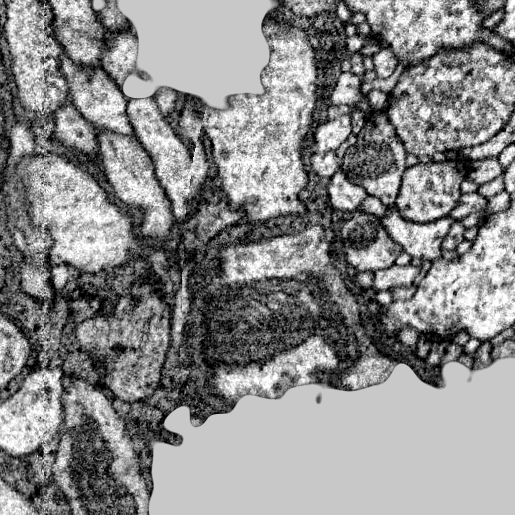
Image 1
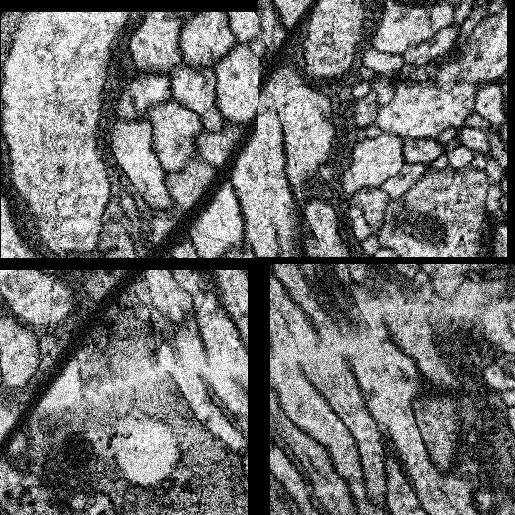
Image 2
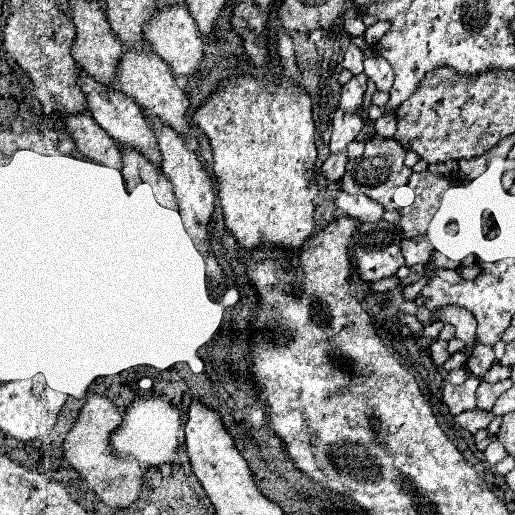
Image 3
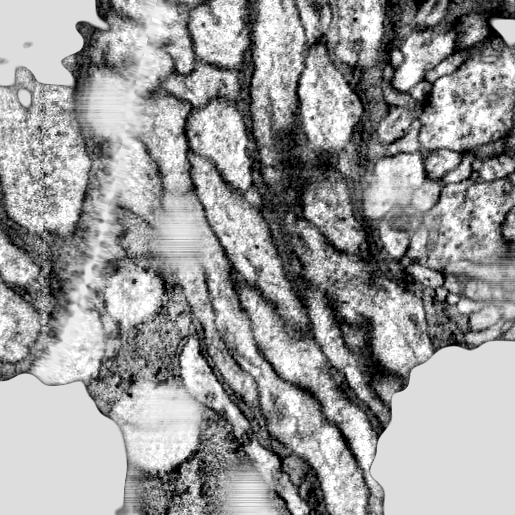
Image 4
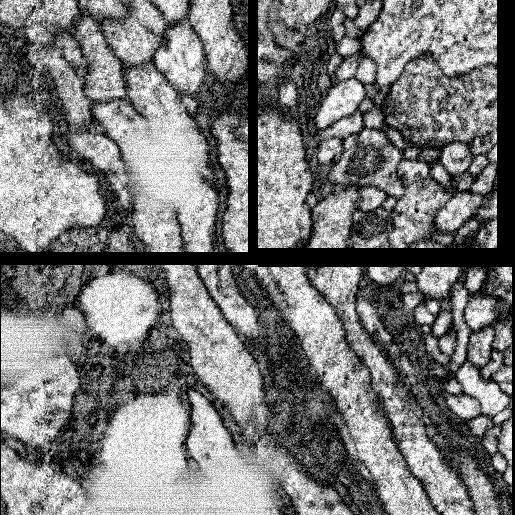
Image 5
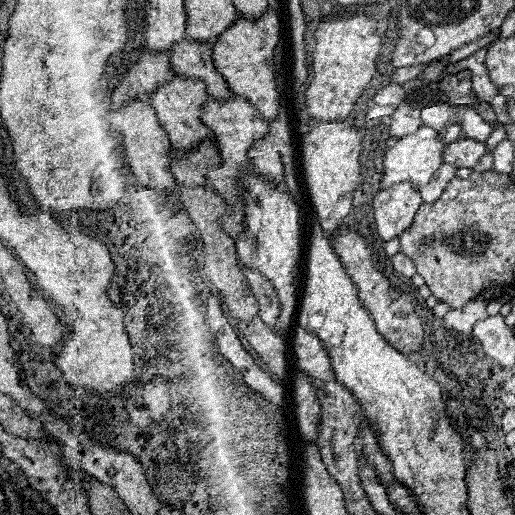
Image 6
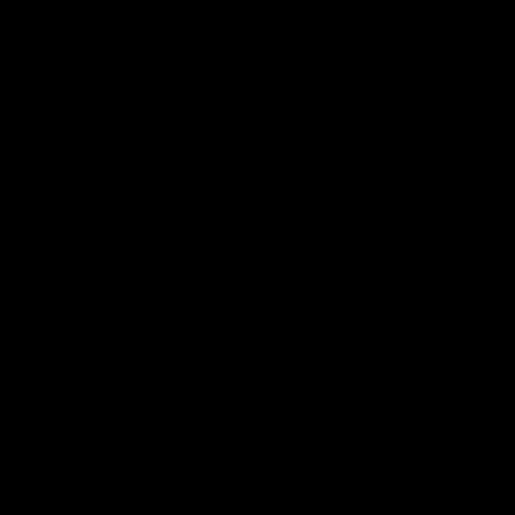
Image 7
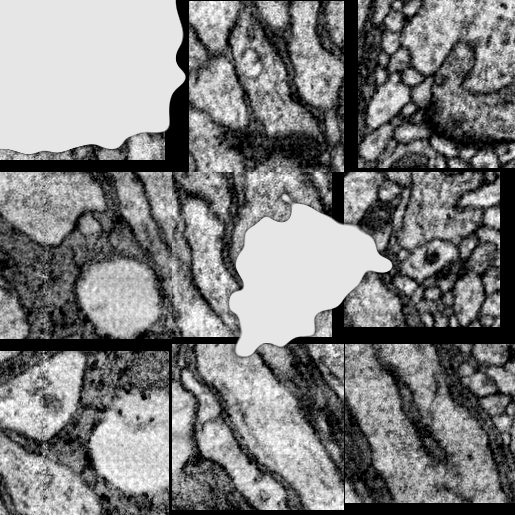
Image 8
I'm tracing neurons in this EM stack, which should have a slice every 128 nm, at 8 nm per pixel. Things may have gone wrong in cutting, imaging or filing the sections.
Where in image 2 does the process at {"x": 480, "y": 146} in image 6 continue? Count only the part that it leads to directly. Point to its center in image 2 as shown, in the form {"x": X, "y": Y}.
{"x": 415, "y": 151}

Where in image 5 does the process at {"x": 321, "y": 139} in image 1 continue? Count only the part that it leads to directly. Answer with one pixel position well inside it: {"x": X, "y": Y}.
{"x": 343, "y": 100}

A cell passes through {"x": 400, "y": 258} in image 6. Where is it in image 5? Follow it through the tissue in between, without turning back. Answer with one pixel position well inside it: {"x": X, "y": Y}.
{"x": 435, "y": 283}

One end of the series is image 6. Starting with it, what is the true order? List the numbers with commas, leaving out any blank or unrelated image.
6, 2, 4, 8, 5, 3, 1

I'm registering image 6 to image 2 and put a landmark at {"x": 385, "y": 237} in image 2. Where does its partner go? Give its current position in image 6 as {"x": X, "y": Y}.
{"x": 409, "y": 247}

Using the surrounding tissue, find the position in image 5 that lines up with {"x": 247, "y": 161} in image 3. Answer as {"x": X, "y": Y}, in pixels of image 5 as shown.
{"x": 237, "y": 155}

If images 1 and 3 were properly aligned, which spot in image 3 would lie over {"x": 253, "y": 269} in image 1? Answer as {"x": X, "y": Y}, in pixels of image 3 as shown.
{"x": 251, "y": 279}

